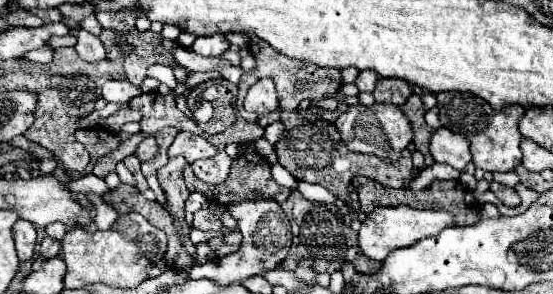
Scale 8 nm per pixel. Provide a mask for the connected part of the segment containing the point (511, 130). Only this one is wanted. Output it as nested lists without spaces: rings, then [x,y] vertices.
[[[437,92],[435,98],[437,98],[441,124],[453,132],[461,132],[463,136],[469,136],[477,180],[481,180],[485,172],[509,172],[521,164],[519,142],[523,136],[519,132],[519,120],[525,114],[523,106],[511,104],[495,112],[485,100],[469,92]]]

